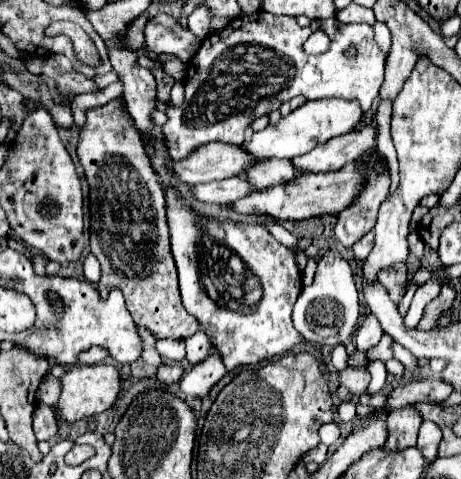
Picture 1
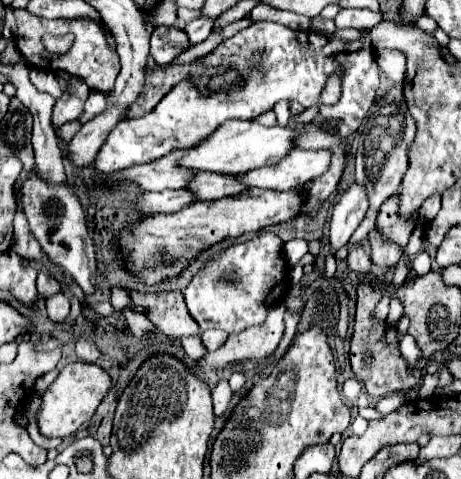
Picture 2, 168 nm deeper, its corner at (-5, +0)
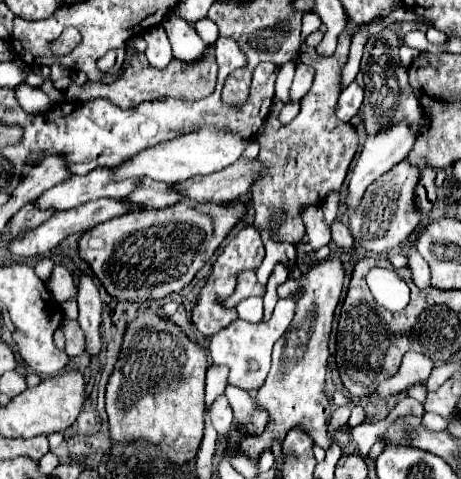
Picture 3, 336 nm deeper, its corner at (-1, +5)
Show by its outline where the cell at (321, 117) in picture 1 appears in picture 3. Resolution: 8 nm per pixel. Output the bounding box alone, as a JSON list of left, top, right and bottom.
[113,127,249,183]

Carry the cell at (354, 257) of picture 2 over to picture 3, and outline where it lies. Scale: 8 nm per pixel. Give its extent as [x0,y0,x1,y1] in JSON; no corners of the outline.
[329,219,353,249]

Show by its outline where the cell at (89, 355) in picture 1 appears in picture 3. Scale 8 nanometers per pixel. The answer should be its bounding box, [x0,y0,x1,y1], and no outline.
[63,319,85,357]

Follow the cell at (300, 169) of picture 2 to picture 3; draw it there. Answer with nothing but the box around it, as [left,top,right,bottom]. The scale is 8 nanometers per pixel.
[173,159,261,203]

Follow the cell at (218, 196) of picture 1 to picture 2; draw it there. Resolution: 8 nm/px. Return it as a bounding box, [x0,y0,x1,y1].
[137,188,195,214]

